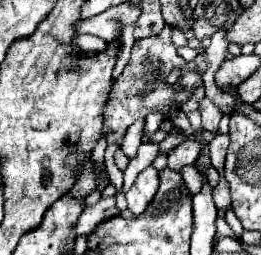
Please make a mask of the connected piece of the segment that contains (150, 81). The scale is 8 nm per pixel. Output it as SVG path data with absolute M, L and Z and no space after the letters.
M166 25L158 35L154 37L146 37L146 39L138 39L132 47L132 57L128 61L128 65L124 67L124 71L120 73L120 77L116 79L112 93L106 101L106 111L104 111L104 125L106 125L106 137L108 143L114 143L116 147L122 145L122 139L126 135L126 129L136 121L136 119L146 119L148 113L162 113L164 119L170 119L176 111L180 111L180 107L190 99L192 91L188 91L186 87L182 87L182 81L178 79L176 83L168 83L166 77L178 69L180 75L184 73L198 73L204 75L204 71L208 69L208 59L205 53L198 55L198 61L184 61L178 53L176 47L170 39L172 35L172 25Z

